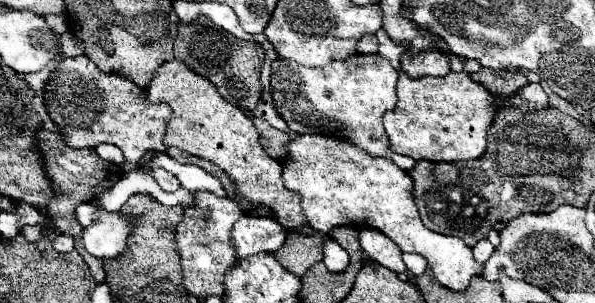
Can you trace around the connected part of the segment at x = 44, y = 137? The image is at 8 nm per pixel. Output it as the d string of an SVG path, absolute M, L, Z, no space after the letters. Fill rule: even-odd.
M49 130L39 132L37 144L39 144L41 156L45 160L47 176L51 178L53 188L57 190L55 198L47 204L47 214L53 216L55 226L61 230L61 234L71 236L75 240L75 250L81 252L81 256L83 256L87 252L83 248L81 240L84 228L76 220L75 208L83 202L93 202L107 188L113 188L117 184L117 180L123 176L123 170L119 166L107 164L105 160L99 160L97 152L93 148L83 148L83 150L71 148L59 132L49 132Z

